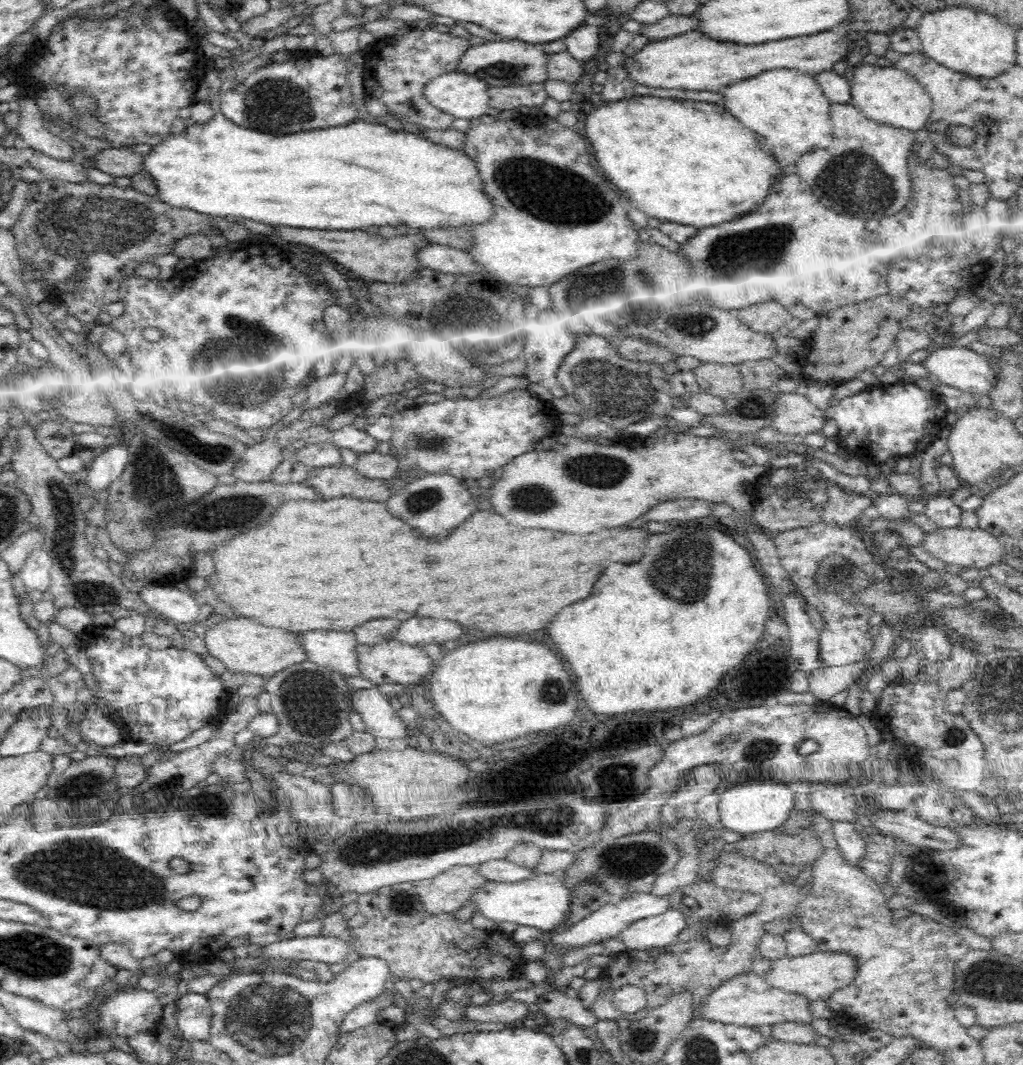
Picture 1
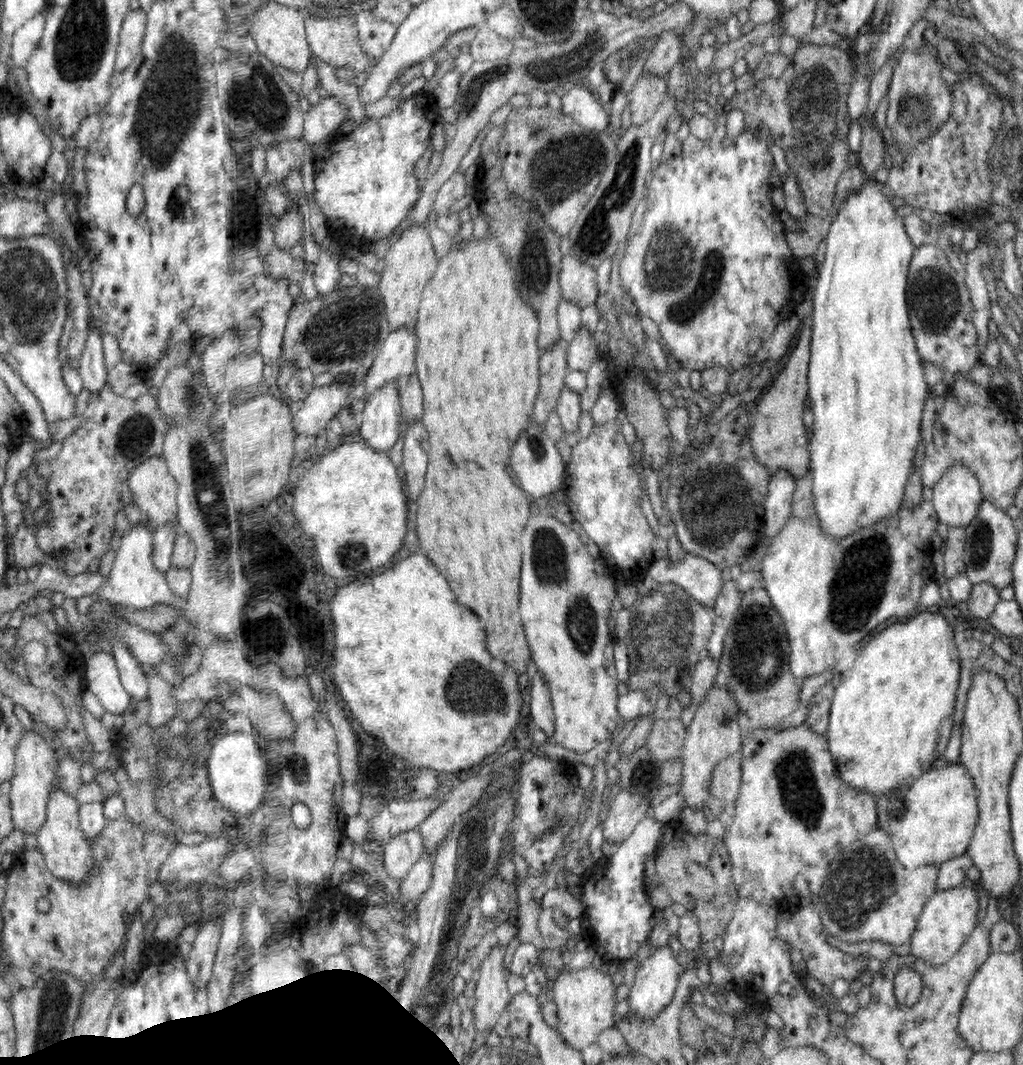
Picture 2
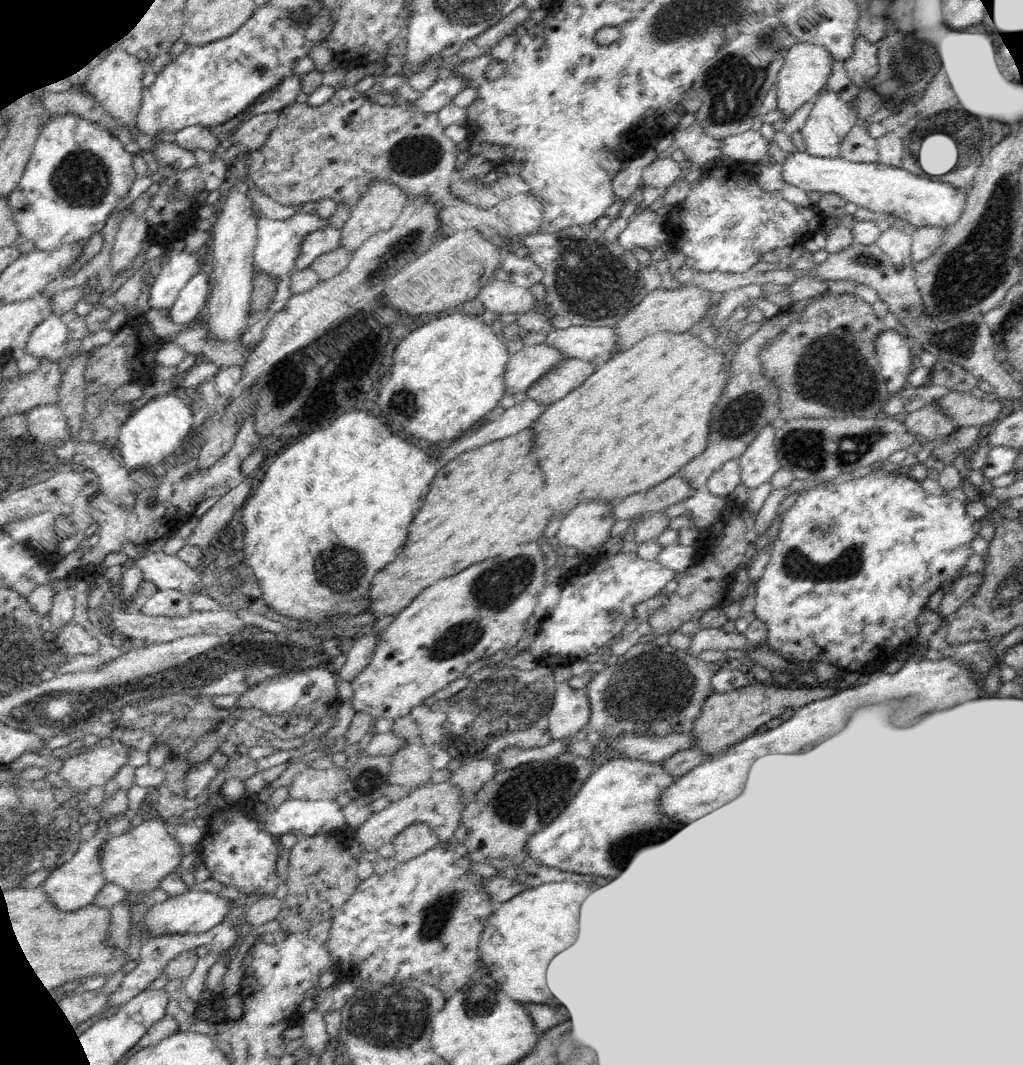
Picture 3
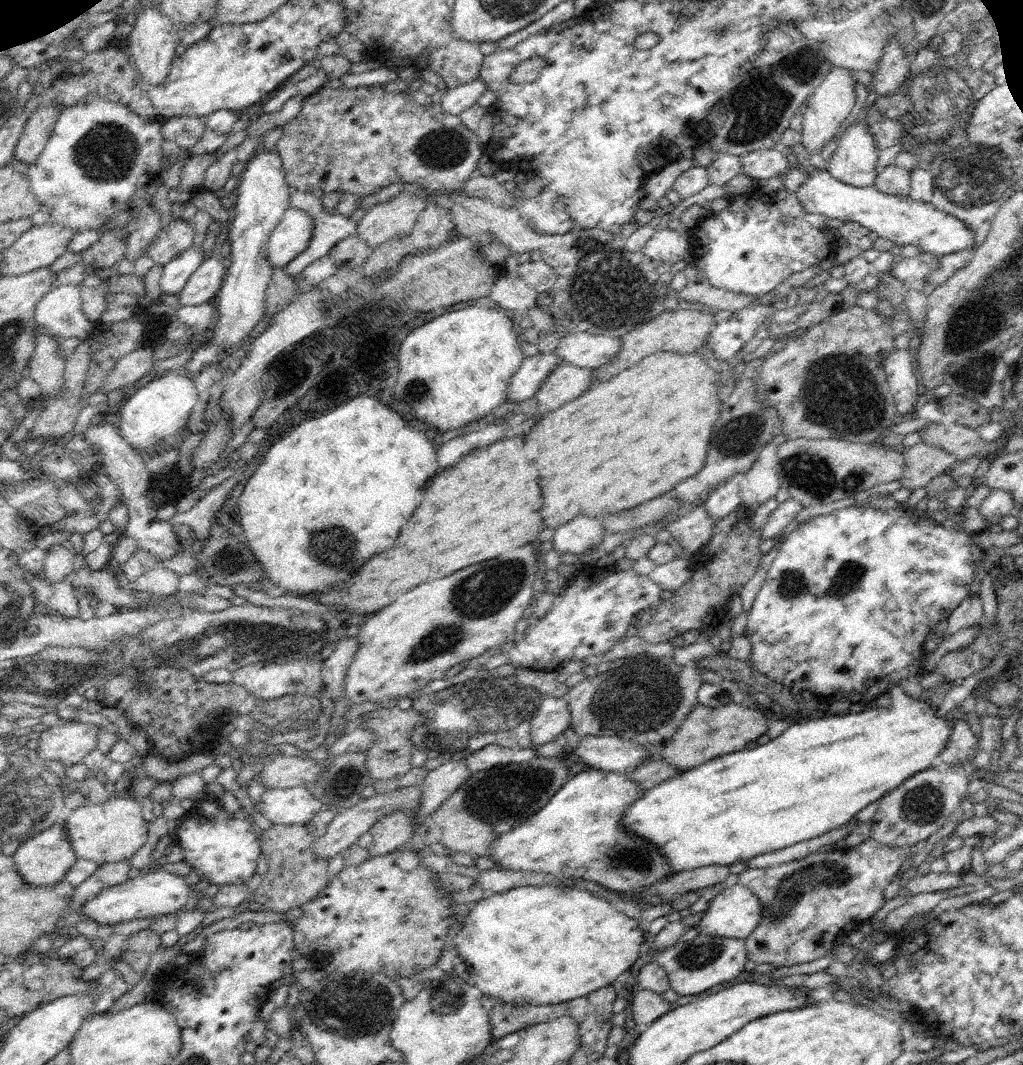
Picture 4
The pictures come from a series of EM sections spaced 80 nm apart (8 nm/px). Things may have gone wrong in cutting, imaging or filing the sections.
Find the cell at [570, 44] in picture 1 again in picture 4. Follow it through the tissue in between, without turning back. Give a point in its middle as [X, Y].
[648, 1007]

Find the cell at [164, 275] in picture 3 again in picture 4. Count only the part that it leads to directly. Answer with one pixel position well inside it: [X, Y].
[176, 271]

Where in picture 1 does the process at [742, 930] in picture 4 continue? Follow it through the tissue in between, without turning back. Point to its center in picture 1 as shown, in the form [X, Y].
[461, 97]

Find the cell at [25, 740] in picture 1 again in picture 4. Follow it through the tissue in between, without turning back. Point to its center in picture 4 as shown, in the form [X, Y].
[854, 160]

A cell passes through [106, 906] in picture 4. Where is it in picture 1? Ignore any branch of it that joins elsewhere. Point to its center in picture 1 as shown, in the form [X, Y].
[960, 368]

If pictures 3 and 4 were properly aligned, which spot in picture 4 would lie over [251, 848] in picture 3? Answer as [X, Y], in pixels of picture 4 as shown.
[229, 829]

